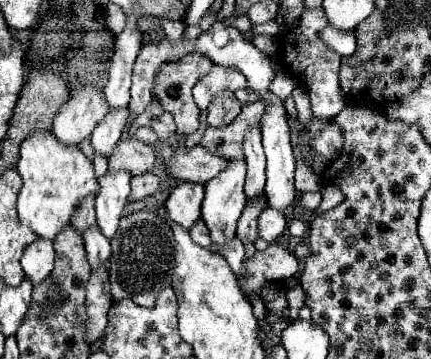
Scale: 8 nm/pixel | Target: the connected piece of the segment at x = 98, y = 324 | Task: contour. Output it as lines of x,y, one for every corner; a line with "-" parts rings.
98,267
90,273
88,285
86,285
86,343
94,343
104,335
106,329
106,315
112,307
112,295
110,295
110,279
106,267

